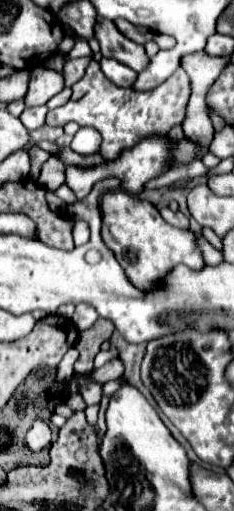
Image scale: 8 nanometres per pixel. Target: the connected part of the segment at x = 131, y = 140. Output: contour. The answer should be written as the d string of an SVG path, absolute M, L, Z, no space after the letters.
M91 61L83 79L73 85L71 99L65 105L47 113L47 125L63 127L65 123L75 121L79 127L93 127L103 137L101 157L117 159L123 151L133 149L141 139L149 135L167 135L171 127L181 125L185 121L189 95L191 95L191 83L181 67L155 89L135 91L111 83L99 69L99 63Z

